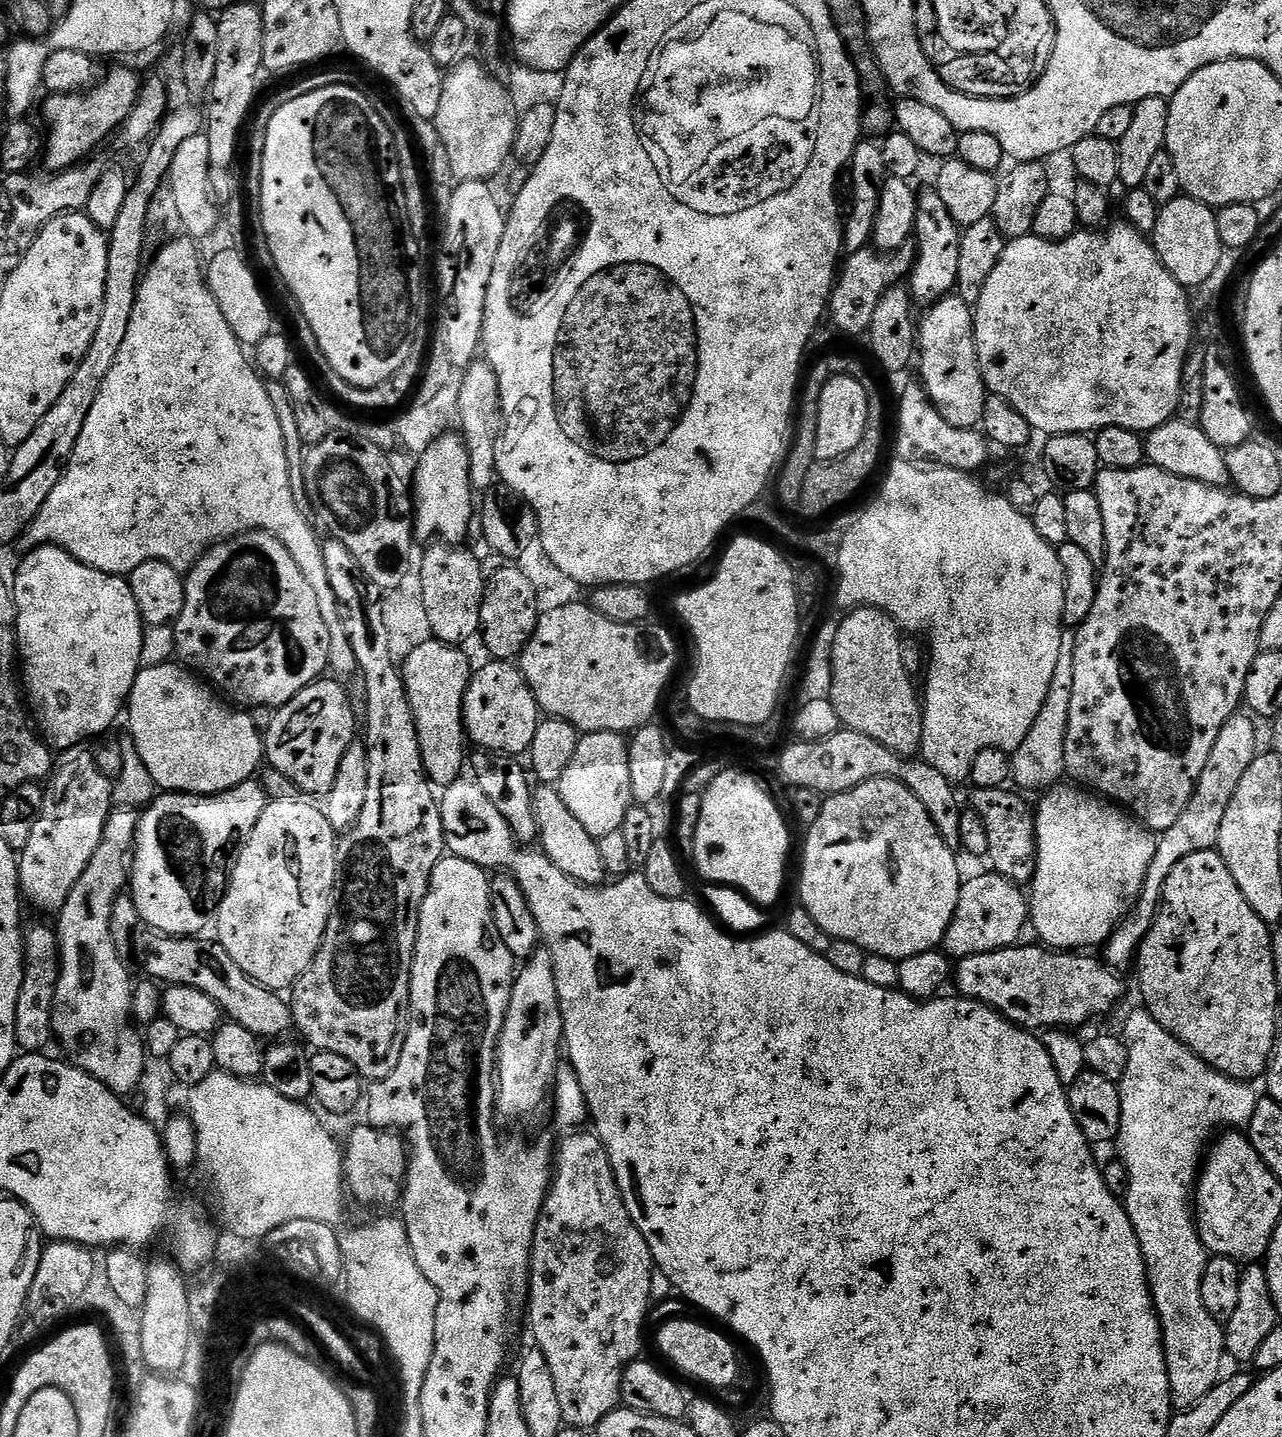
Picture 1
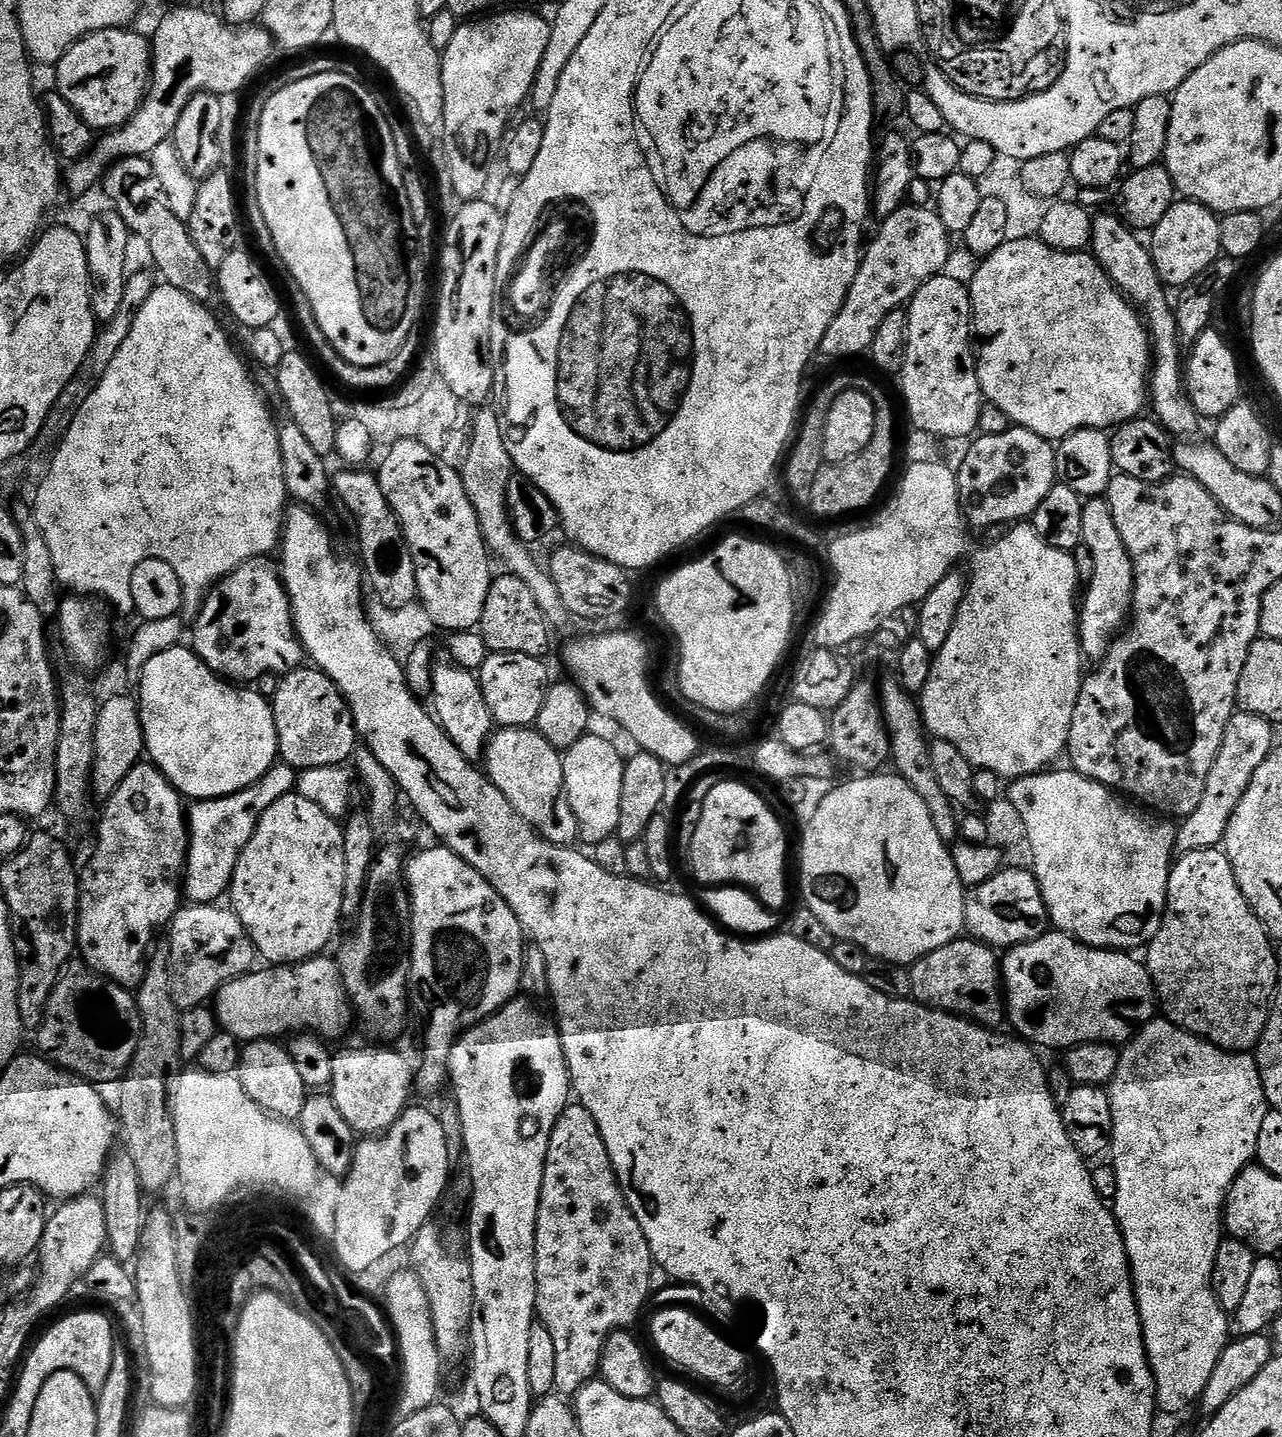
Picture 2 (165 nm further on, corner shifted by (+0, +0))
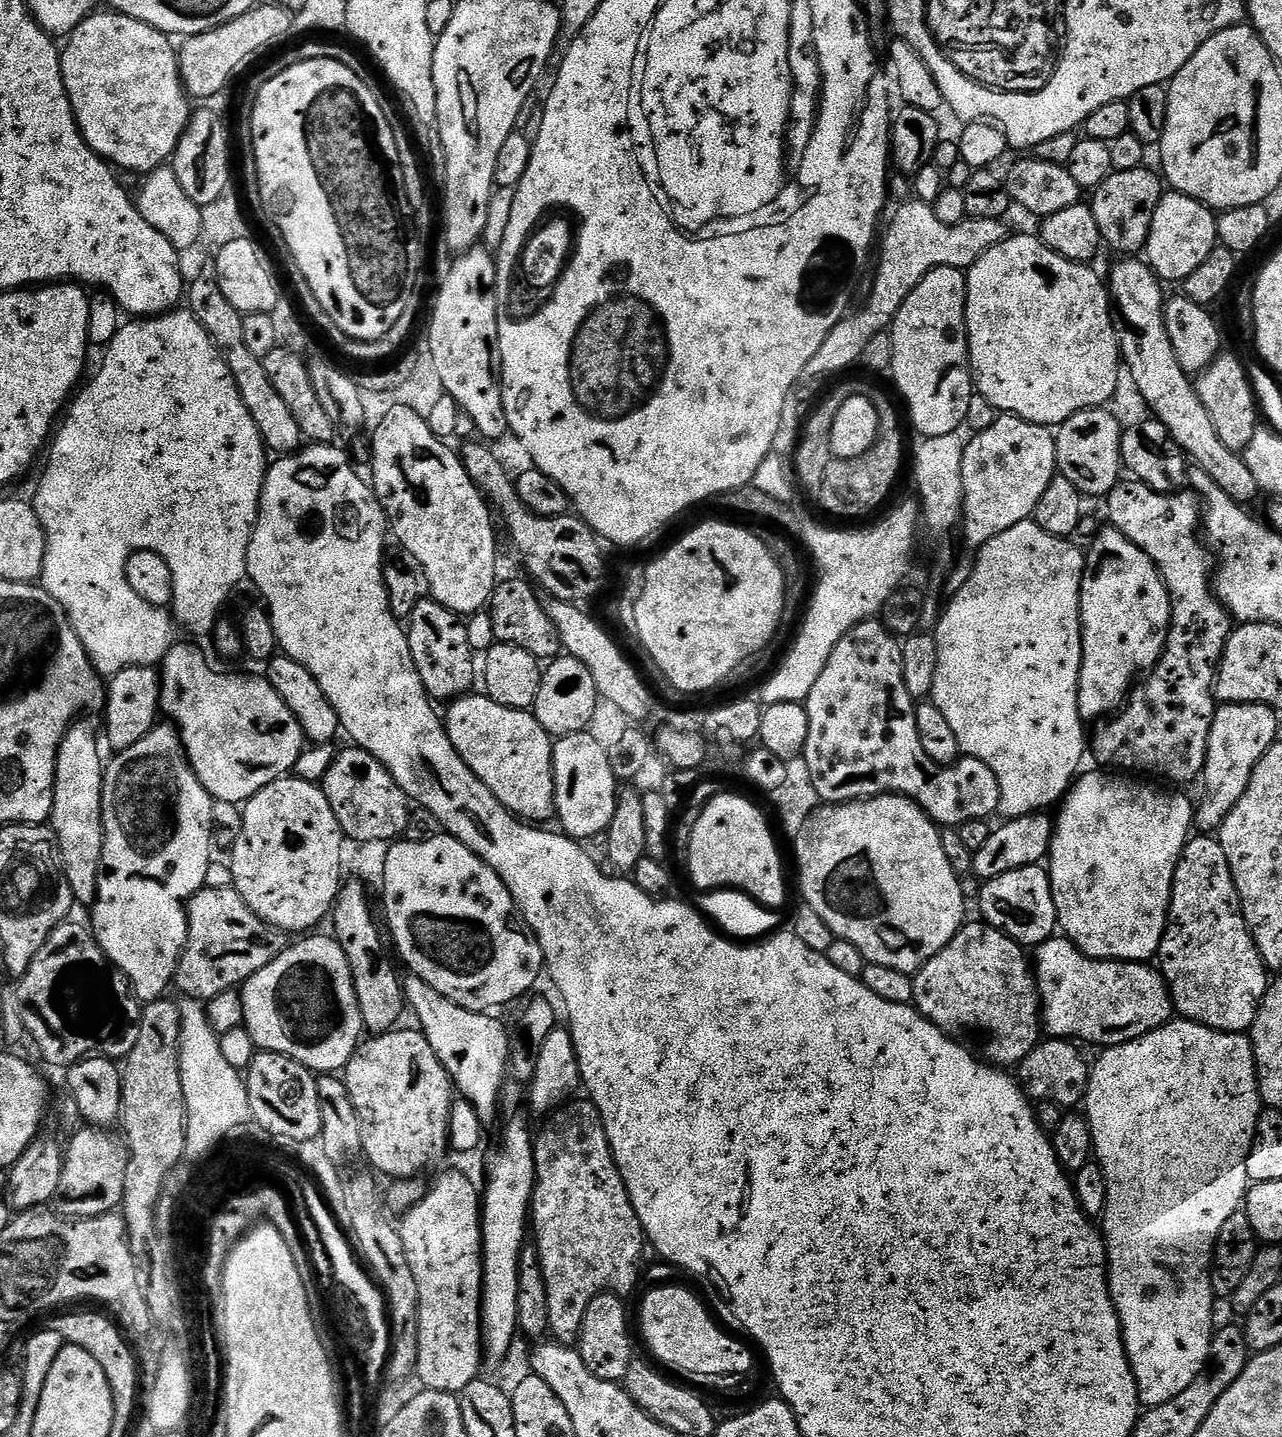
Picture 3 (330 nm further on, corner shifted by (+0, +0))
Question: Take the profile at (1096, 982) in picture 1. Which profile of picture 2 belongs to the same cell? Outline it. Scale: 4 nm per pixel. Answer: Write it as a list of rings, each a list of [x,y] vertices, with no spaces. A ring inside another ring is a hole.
[[[1049,930],[1044,935],[1031,940],[1025,944],[1015,944],[1013,948],[1007,949],[1002,956],[1002,991],[1006,1001],[1006,1020],[1010,1025],[1016,1027],[1015,1035],[1029,1045],[1040,1048],[1060,1048],[1067,1050],[1079,1044],[1105,1043],[1116,1046],[1123,1046],[1136,1035],[1138,1029],[1153,1019],[1158,1012],[1158,1001],[1156,990],[1152,986],[1152,975],[1143,963],[1135,960],[1135,955],[1124,950],[1109,950],[1106,948],[1091,948],[1088,944],[1080,944],[1072,936],[1067,936],[1064,932]]]

